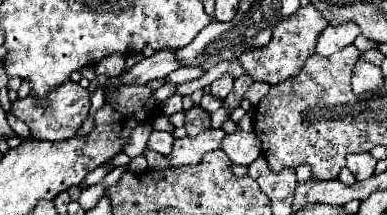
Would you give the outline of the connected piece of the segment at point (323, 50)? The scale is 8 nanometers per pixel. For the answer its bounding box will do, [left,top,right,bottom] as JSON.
[316,22,360,58]

